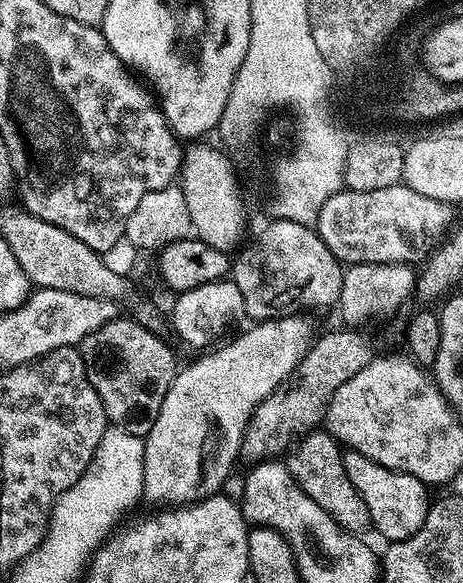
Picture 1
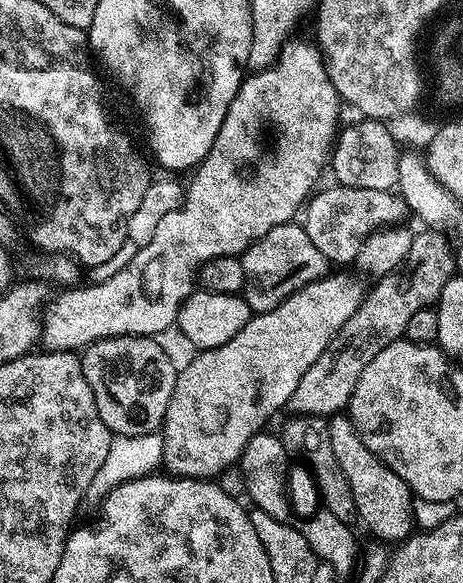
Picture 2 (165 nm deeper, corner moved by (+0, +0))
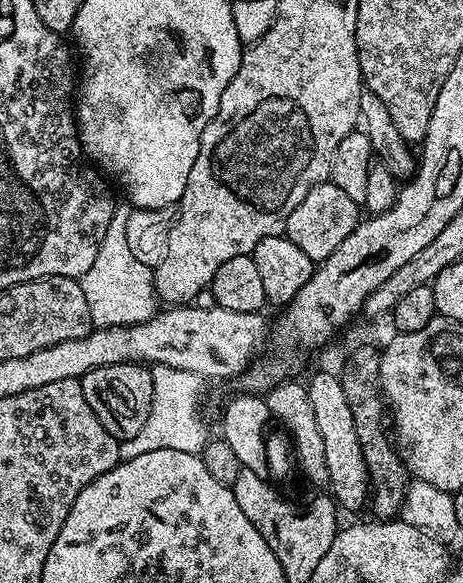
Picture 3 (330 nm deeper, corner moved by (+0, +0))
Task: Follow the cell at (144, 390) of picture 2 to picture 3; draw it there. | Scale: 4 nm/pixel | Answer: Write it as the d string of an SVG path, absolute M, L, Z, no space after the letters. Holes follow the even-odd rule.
M125 362L111 364L91 370L80 377L82 394L86 394L86 402L90 402L90 410L98 414L98 422L110 430L115 440L129 440L146 426L146 418L150 418L150 406L154 398L154 382L152 373L143 363Z

